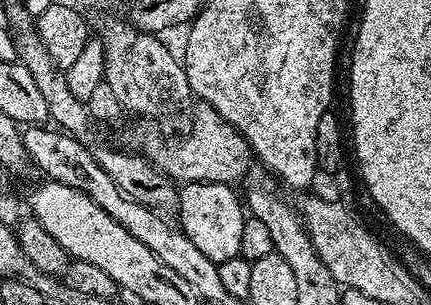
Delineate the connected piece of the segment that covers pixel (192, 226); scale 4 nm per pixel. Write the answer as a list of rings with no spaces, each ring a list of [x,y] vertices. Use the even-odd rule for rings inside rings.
[[[193,181],[182,186],[179,193],[178,228],[205,255],[205,259],[216,265],[225,259],[240,256],[242,227],[245,220],[245,205],[234,193],[232,186],[217,181]]]

